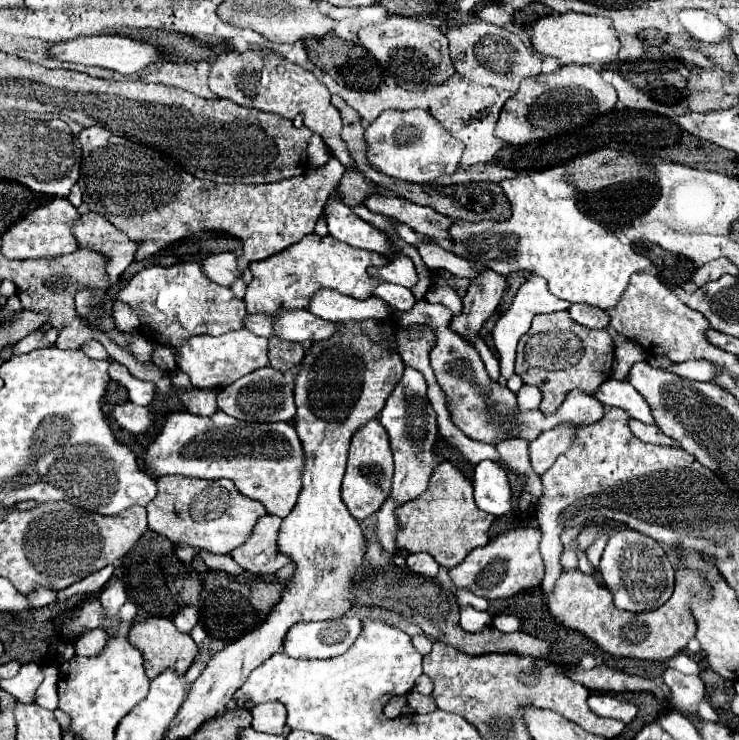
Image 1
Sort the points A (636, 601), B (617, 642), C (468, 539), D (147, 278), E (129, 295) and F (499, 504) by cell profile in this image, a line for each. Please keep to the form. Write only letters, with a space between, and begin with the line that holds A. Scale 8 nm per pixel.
A
B
C
D E
F

